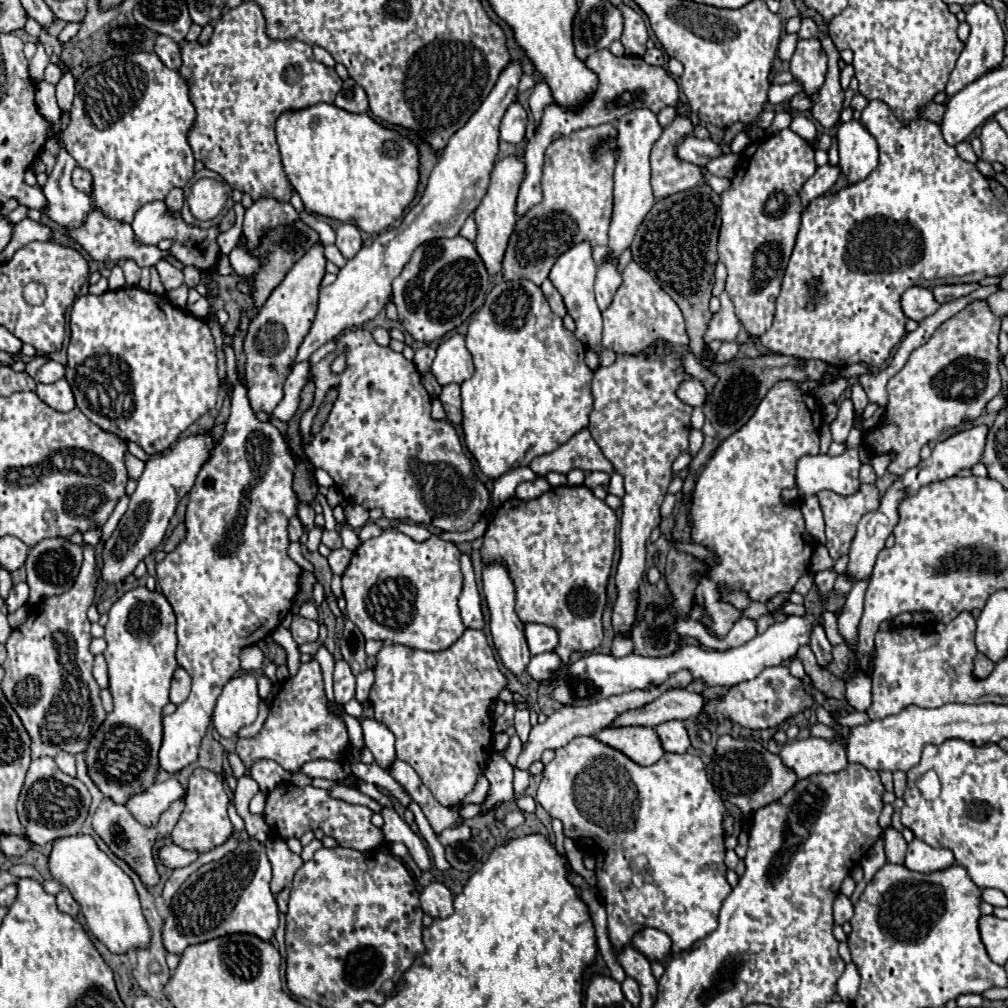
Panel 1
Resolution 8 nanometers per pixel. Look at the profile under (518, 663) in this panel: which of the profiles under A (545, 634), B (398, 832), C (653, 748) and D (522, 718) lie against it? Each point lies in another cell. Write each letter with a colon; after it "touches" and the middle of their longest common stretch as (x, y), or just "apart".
A: touches (526, 640)
B: apart
C: apart
D: apart

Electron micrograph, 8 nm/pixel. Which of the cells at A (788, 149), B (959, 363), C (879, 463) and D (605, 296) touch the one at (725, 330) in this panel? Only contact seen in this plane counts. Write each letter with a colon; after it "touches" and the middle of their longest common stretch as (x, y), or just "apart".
A: touches (734, 308)
B: apart
C: apart
D: apart

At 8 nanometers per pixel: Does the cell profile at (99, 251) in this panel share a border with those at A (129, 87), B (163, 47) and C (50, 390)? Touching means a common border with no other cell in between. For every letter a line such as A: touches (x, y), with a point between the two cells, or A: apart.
A: touches (111, 218)
B: apart
C: apart

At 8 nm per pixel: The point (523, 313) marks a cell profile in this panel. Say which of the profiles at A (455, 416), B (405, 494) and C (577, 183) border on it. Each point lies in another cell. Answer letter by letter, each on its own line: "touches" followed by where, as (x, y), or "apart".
A: touches (461, 404)
B: touches (469, 455)
C: touches (524, 279)

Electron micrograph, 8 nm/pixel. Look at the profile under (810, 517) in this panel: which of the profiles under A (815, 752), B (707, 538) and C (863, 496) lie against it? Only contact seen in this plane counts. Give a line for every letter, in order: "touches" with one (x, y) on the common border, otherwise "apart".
A: apart
B: touches (805, 524)
C: touches (823, 518)

